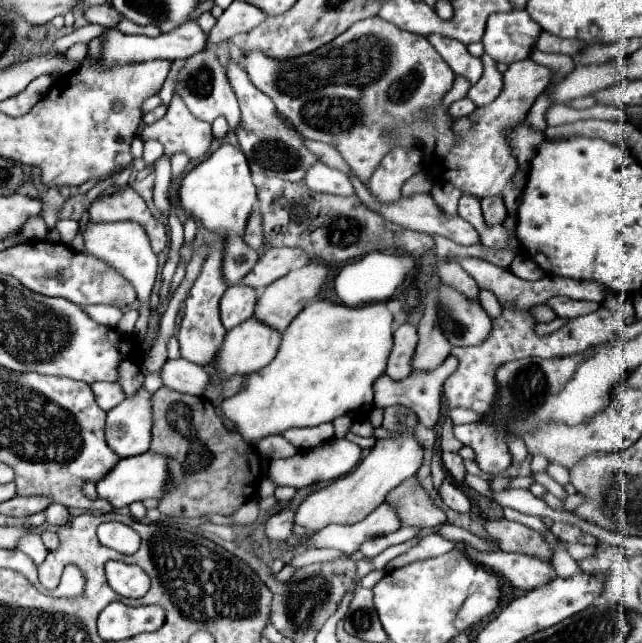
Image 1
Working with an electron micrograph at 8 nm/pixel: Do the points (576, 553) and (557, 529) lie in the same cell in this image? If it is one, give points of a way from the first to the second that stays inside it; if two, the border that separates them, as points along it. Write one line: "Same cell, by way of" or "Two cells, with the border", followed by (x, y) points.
Two cells, with the border (564, 545), (565, 543), (593, 545)

